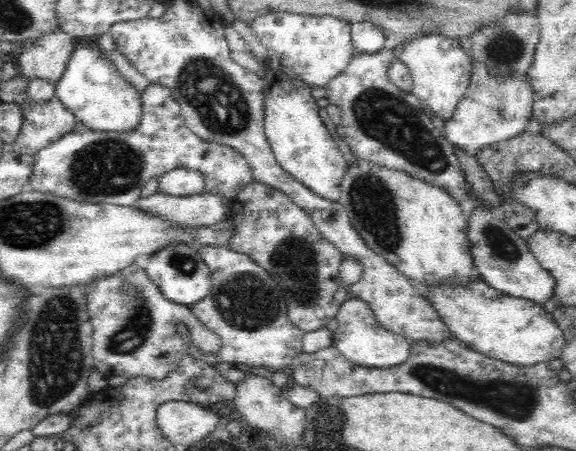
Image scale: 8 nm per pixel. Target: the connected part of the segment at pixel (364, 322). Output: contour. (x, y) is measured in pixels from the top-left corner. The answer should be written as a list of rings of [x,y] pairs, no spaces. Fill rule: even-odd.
[[[351,297],[339,305],[335,315],[337,328],[333,331],[333,346],[349,362],[362,367],[386,368],[408,359],[414,343],[384,329],[377,321],[372,308],[361,299]]]

